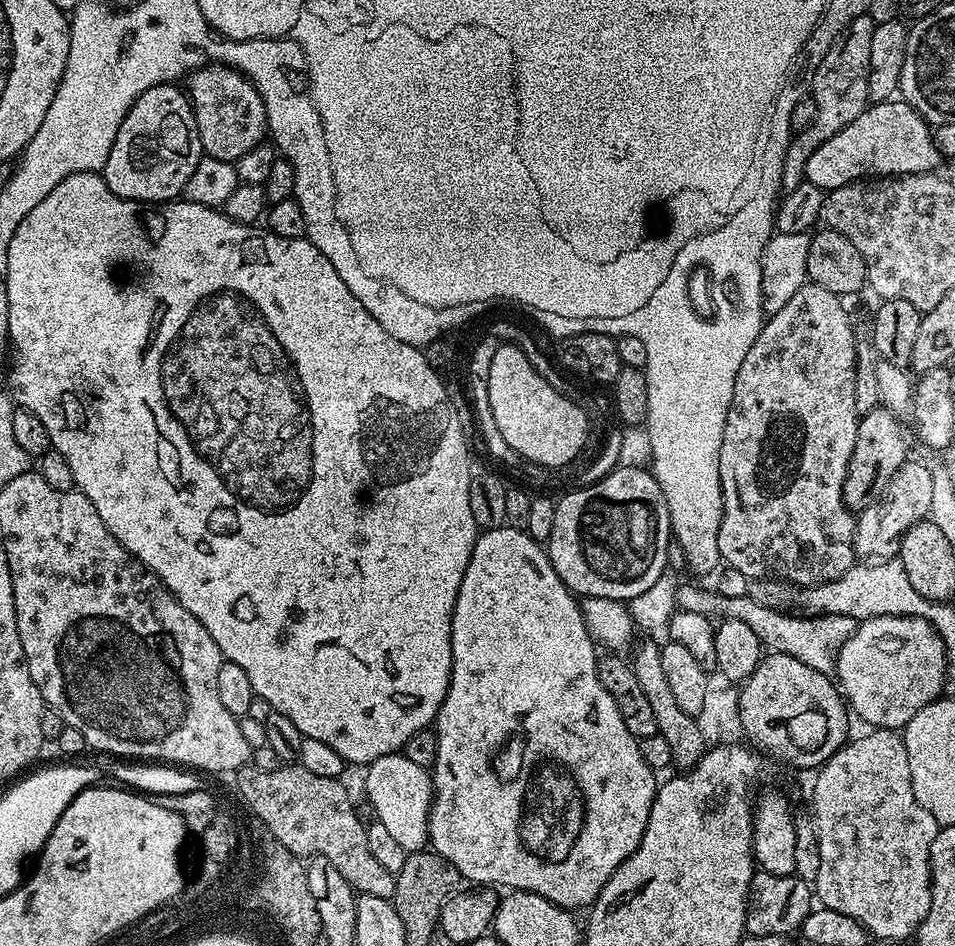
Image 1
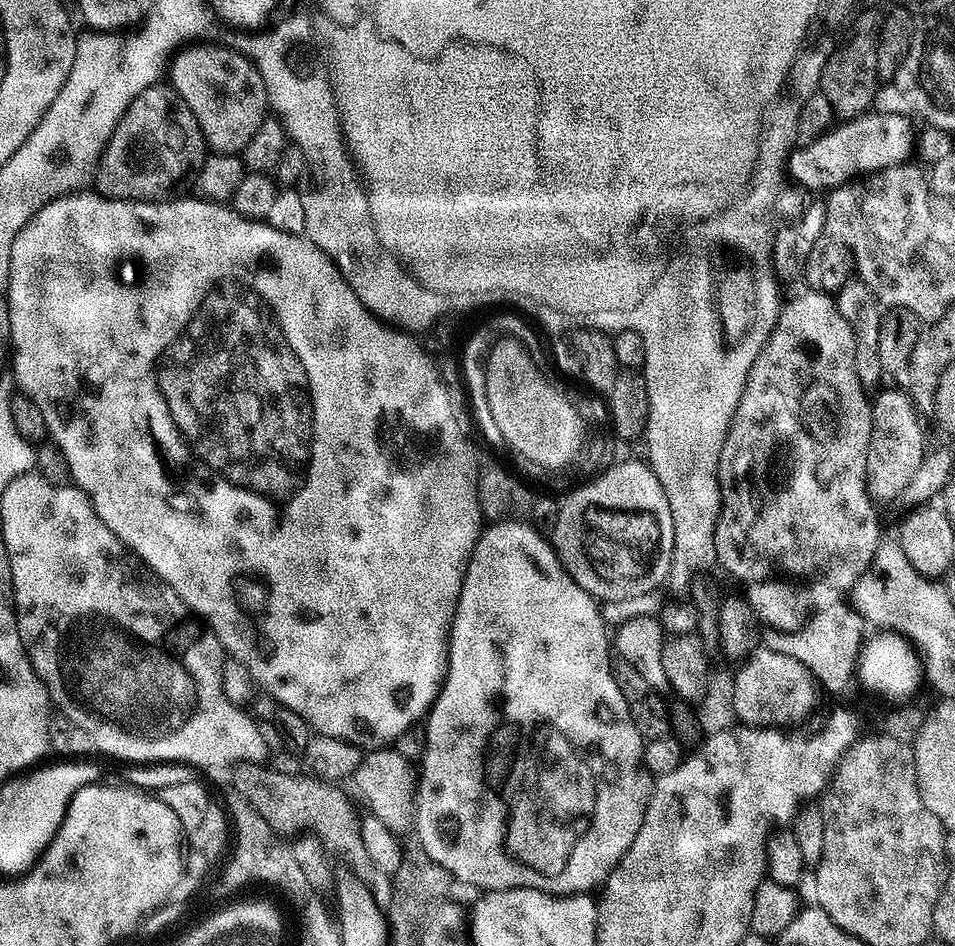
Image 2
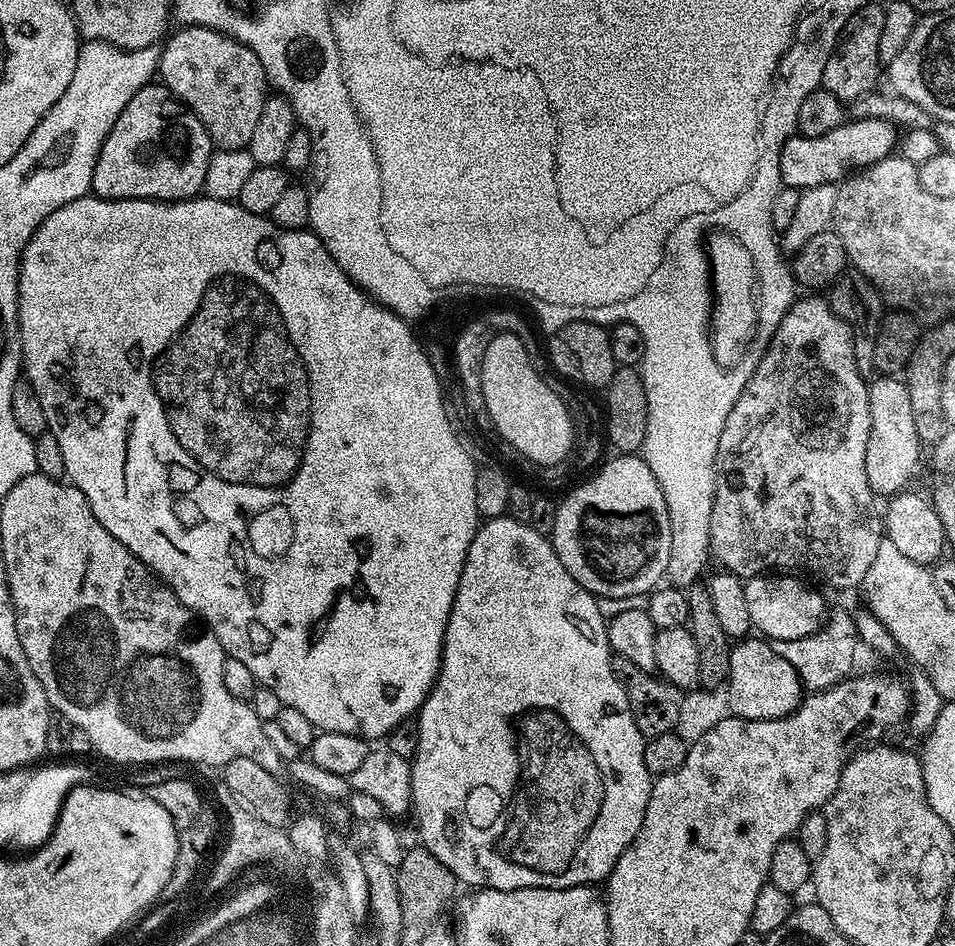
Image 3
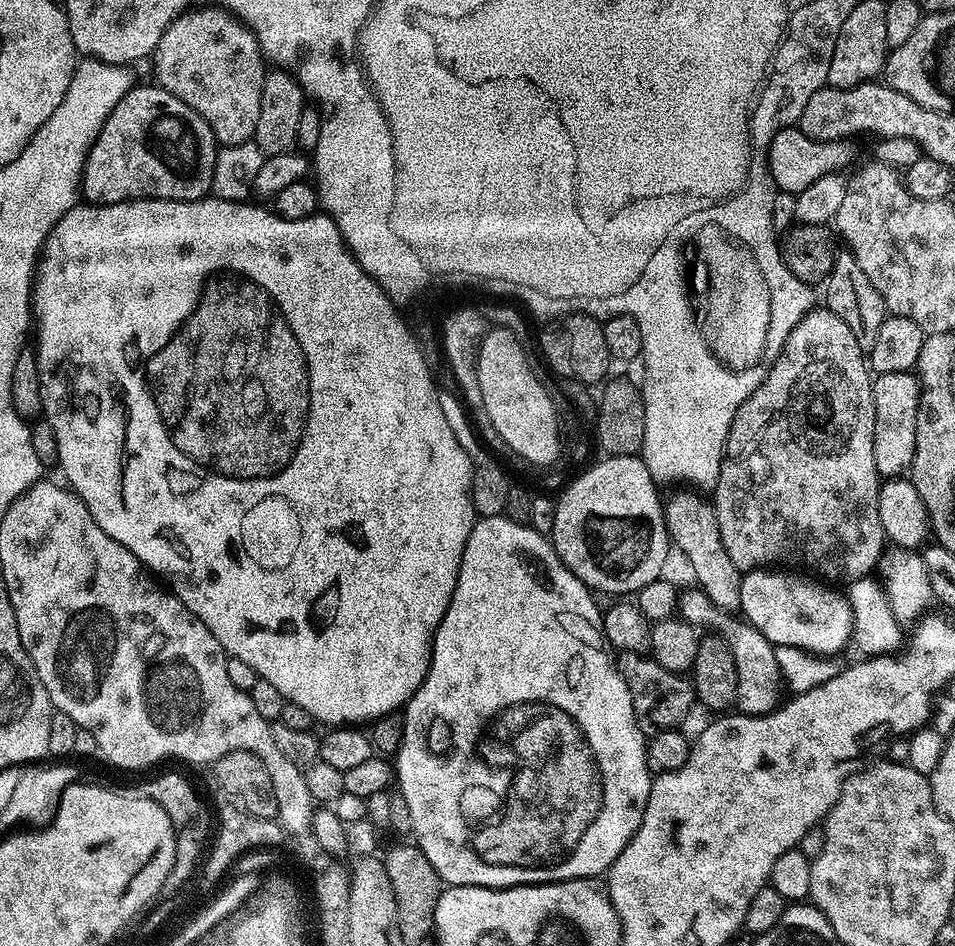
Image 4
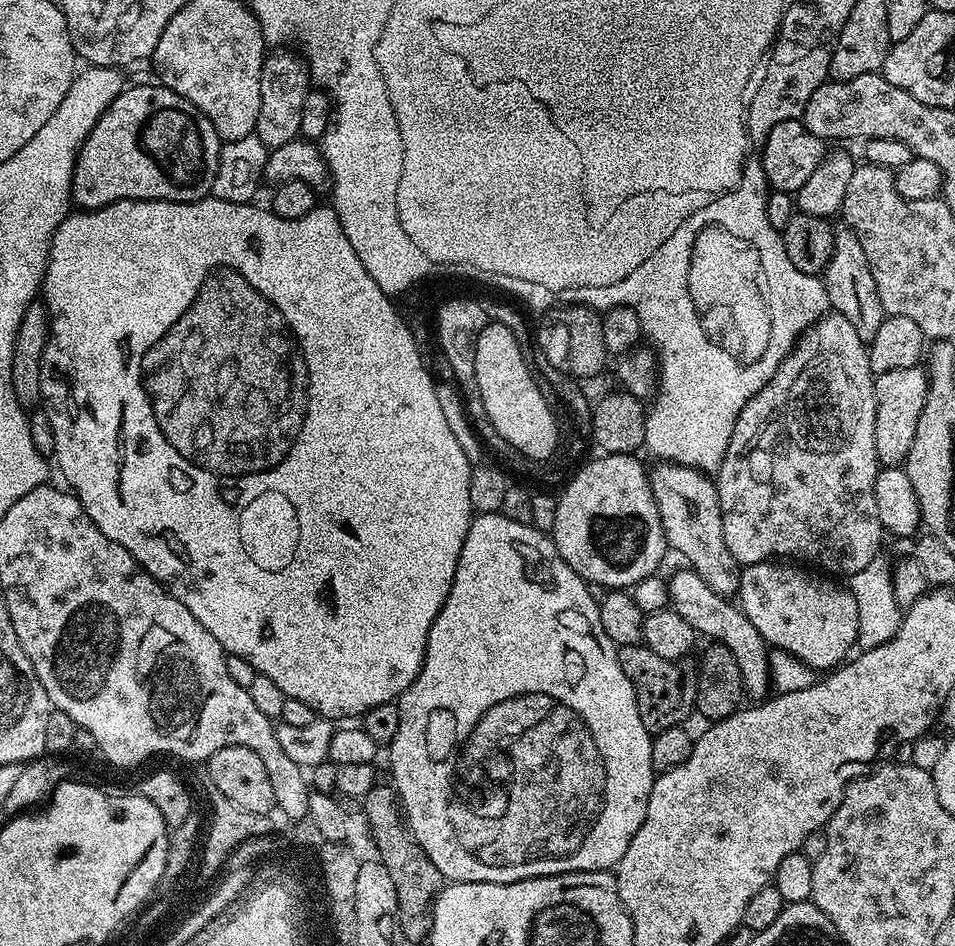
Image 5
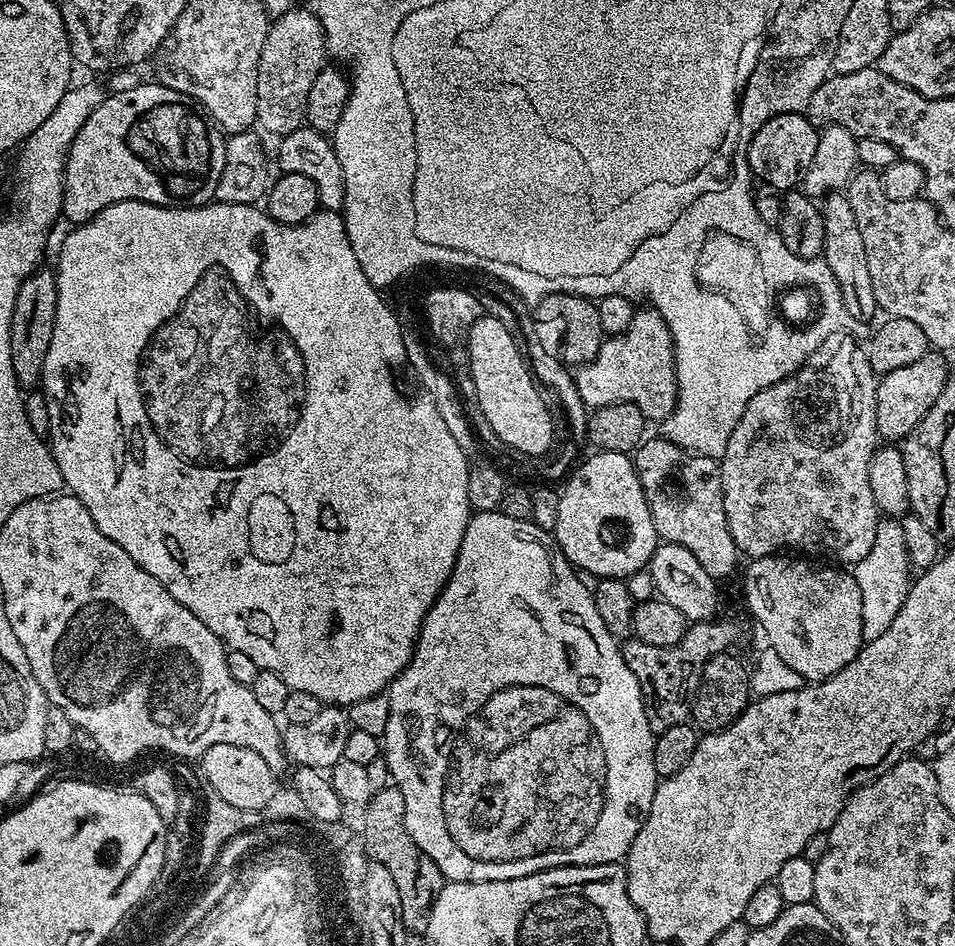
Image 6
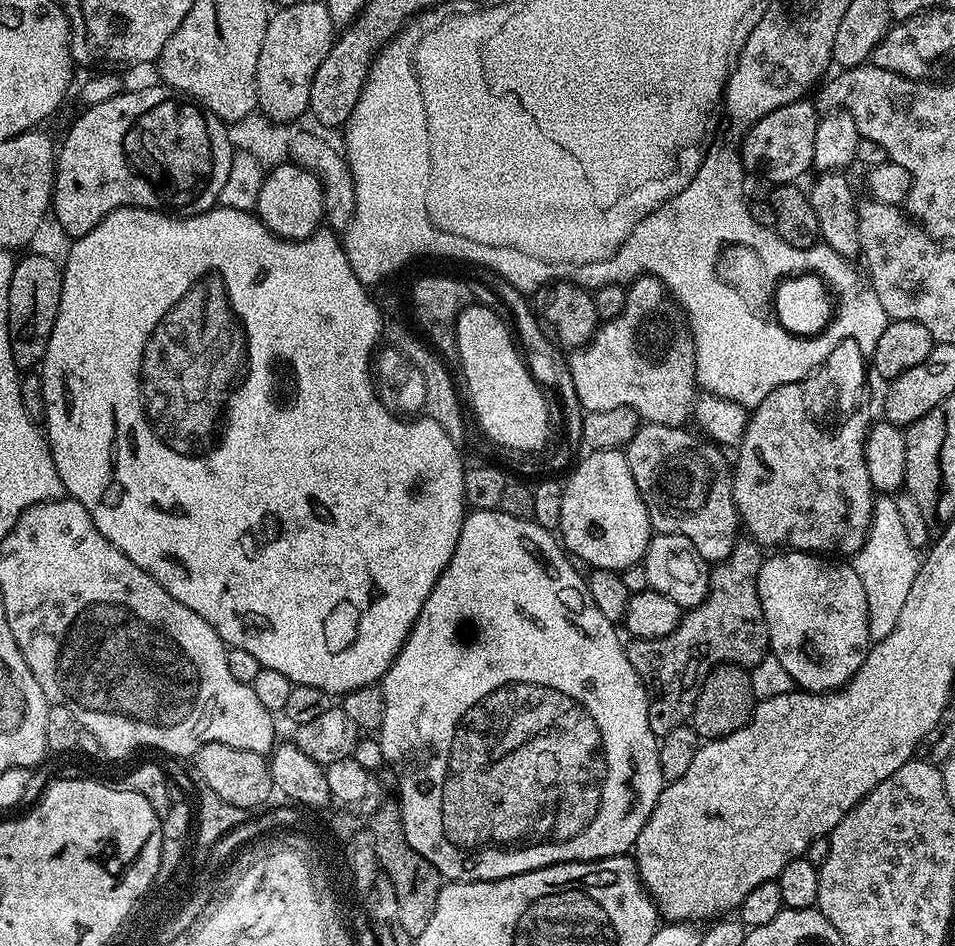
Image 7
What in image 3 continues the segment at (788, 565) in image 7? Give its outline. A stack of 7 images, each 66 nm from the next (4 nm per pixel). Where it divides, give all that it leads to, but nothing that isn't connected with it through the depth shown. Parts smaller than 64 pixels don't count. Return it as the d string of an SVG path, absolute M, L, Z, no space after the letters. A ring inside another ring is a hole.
M765 574L749 577L745 581L746 606L750 610L753 629L761 637L772 642L800 639L803 636L813 635L825 623L826 611L824 612L824 602L821 596L802 583L804 582L801 579L788 574Z

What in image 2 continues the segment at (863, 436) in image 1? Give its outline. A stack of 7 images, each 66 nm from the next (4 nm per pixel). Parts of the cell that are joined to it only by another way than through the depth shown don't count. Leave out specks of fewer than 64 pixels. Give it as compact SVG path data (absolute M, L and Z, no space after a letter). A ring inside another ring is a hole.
M900 392L875 393L872 405L872 433L868 438L868 452L864 455L864 487L873 501L899 497L910 478L924 461L925 429L920 429L917 411L907 395Z

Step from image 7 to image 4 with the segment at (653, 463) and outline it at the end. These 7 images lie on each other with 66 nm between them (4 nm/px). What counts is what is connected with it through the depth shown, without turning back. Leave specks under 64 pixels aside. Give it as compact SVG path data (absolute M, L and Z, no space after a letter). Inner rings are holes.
M701 495L676 496L664 504L664 521L668 527L671 543L676 544L688 555L688 564L696 575L695 583L724 612L733 614L740 612L739 586L741 570L734 566L730 554L726 554L726 546L722 546L722 536L718 530L716 510L711 503L702 500Z

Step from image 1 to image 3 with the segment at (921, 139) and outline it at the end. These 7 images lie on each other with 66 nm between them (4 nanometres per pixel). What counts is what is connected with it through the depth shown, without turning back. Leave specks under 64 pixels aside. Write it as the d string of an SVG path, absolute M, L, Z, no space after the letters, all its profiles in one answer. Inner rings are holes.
M878 118L849 119L830 130L830 134L822 134L822 138L806 138L794 134L781 146L780 179L787 187L797 190L836 184L849 174L893 155L897 144L897 125Z

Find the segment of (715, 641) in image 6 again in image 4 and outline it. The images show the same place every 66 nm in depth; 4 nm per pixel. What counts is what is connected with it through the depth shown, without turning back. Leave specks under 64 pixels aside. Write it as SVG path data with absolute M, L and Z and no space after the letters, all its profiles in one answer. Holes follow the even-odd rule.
M616 652L614 659L622 682L626 682L626 690L630 690L630 702L634 706L636 721L645 737L671 728L679 729L687 721L687 711L694 701L691 679L679 672L666 670L642 652Z

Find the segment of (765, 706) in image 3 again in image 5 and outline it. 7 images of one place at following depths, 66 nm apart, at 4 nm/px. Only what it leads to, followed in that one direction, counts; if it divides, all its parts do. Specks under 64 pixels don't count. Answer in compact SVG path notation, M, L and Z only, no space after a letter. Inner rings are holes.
M681 568L681 572L667 577L668 602L672 611L682 614L682 618L686 618L686 622L690 622L690 626L701 637L712 636L708 638L725 644L734 654L734 662L738 662L738 674L742 674L745 697L752 702L763 701L773 687L769 645L764 643L762 634L758 634L754 622L750 622L750 618L746 618L731 599L714 594L714 590L710 590L710 586L706 586L706 582L702 582L702 578L698 578L691 568Z

